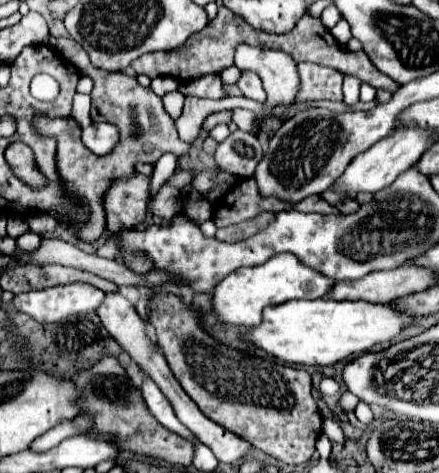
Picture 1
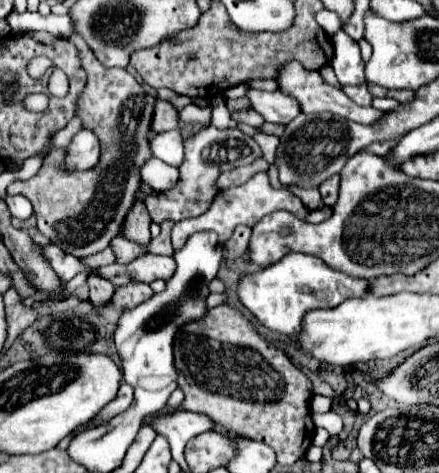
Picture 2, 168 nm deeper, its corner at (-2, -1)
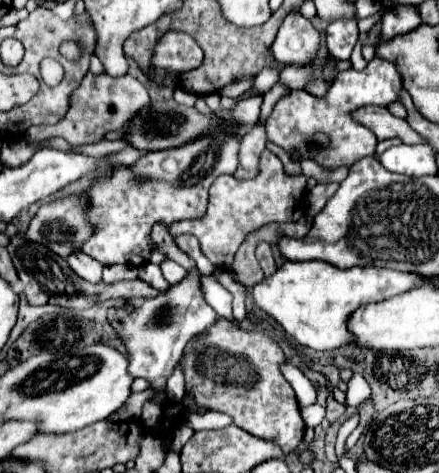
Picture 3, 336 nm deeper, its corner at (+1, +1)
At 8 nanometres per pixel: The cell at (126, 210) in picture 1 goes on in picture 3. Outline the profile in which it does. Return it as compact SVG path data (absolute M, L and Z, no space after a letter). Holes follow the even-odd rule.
M218 319L216 325L186 345L182 367L186 375L186 389L194 395L194 399L182 399L174 407L178 411L206 407L208 411L226 413L240 429L260 439L274 441L284 453L292 453L304 437L304 421L300 417L296 393L280 373L280 365L284 361L286 357L278 343L264 331L238 329L230 321Z

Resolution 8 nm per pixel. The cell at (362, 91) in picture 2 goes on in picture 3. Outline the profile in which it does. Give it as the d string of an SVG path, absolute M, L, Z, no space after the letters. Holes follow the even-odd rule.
M376 57L362 71L342 71L332 83L330 91L322 97L314 97L308 91L292 91L286 101L278 101L270 119L266 121L268 141L282 147L286 153L298 153L302 159L312 159L324 169L350 167L354 161L358 161L358 157L374 155L378 143L376 135L370 133L368 127L352 119L352 113L366 105L388 107L390 103L400 101L400 91L402 77L396 65ZM316 133L324 133L328 137L328 147L312 145L312 137Z

